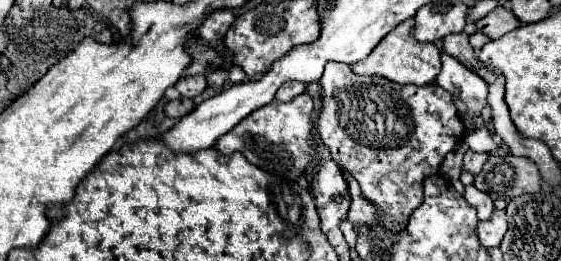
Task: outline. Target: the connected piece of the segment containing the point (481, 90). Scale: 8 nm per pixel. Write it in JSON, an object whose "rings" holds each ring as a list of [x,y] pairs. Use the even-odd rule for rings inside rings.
{"rings":[[[446,53],[442,55],[442,71],[436,77],[436,83],[460,97],[466,105],[466,111],[462,113],[464,133],[474,133],[476,127],[472,127],[472,121],[480,117],[482,109],[488,105],[488,83]]]}

